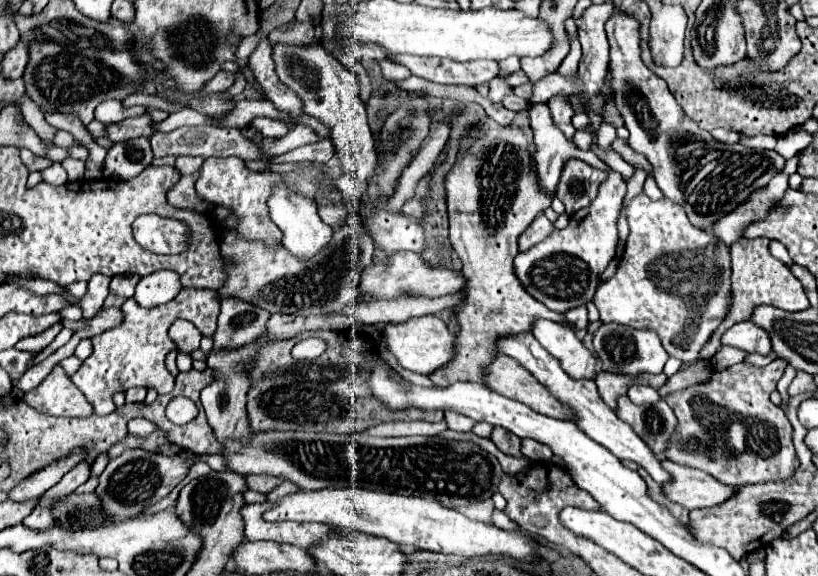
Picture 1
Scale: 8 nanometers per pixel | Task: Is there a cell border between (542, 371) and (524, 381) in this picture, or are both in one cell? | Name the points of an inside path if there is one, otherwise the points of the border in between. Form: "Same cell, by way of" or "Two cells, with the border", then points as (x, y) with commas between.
Two cells, with the border (510, 358), (514, 358), (516, 362), (519, 362), (526, 370), (529, 370), (532, 376), (540, 384), (549, 388), (549, 391), (555, 396)

